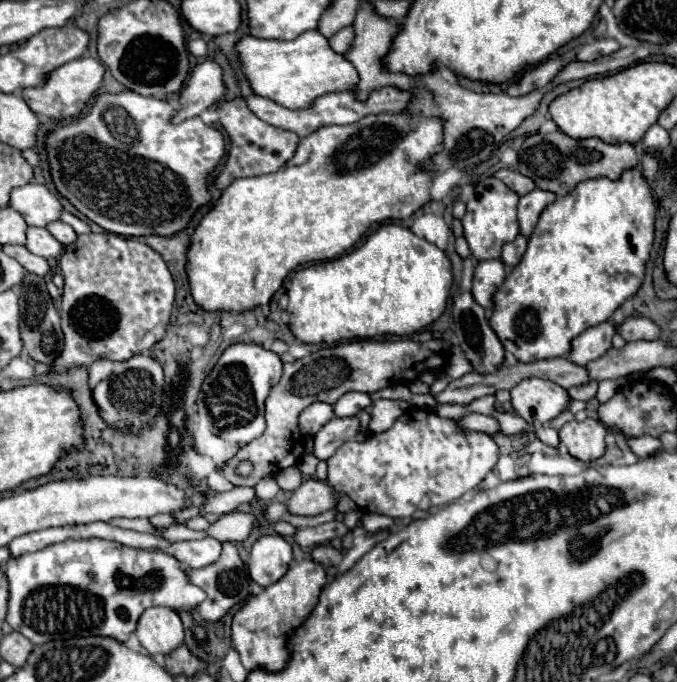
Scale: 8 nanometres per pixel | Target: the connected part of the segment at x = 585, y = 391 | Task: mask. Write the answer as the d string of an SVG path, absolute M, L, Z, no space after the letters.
M588 381L588 383L584 383L584 385L570 387L570 389L568 389L568 395L570 395L572 399L590 401L590 399L596 395L596 389L598 389L598 383L596 383L596 381Z

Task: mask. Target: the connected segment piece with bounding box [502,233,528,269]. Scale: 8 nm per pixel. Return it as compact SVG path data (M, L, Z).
M520 233L514 241L510 241L508 245L504 245L504 249L502 249L502 263L508 269L512 269L522 259L522 255L526 253L526 243L528 243L528 239Z

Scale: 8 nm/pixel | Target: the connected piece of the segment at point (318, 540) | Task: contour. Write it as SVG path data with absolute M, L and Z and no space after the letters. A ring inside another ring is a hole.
M334 519L330 523L318 525L318 527L298 527L294 539L300 547L306 549L306 547L316 547L316 545L330 543L332 539L344 537L346 533L348 533L348 527L340 519Z

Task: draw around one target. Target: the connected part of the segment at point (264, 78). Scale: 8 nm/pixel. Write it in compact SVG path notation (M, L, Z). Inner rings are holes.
M304 31L292 41L256 39L244 35L234 47L242 73L248 79L252 91L288 109L304 109L310 103L330 91L350 91L358 83L356 69L330 49L328 39L318 31Z

